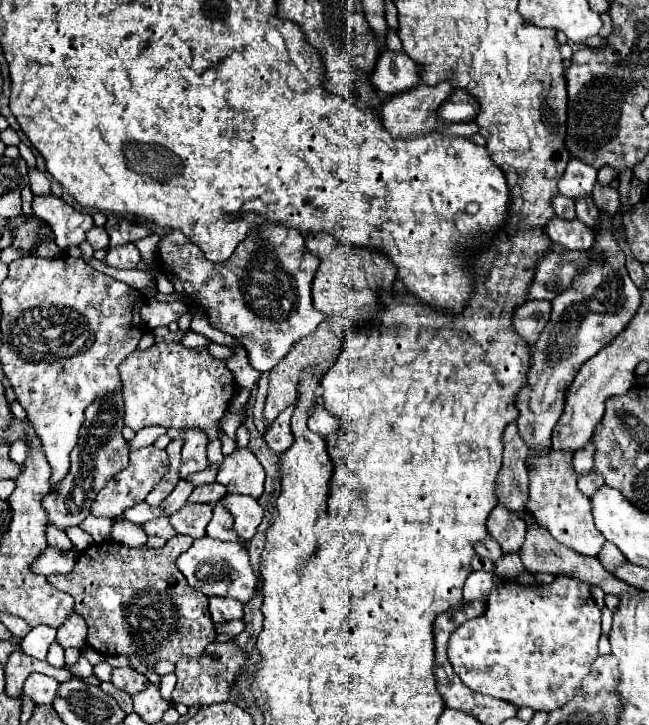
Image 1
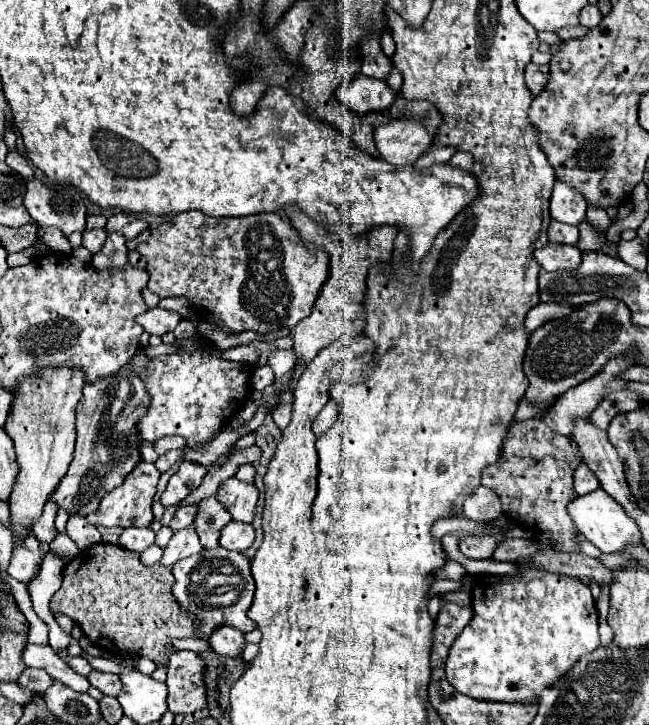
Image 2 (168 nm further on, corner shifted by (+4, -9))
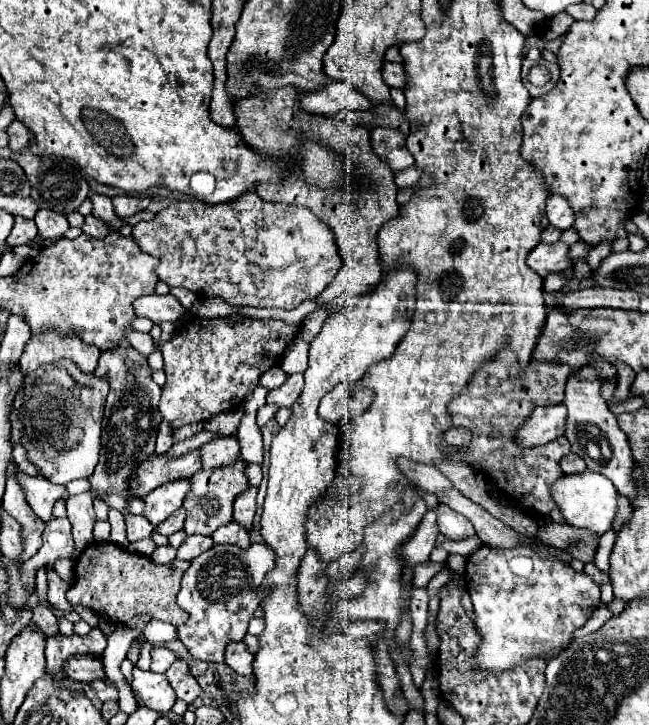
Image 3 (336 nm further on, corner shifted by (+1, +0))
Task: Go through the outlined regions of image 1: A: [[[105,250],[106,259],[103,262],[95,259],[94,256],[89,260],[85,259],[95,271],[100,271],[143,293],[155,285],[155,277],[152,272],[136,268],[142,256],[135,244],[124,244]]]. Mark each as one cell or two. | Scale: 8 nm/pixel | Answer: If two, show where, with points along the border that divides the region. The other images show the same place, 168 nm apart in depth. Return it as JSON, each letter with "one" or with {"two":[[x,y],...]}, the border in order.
{"A":{"two":[[102,262],[121,269],[136,269]]}}

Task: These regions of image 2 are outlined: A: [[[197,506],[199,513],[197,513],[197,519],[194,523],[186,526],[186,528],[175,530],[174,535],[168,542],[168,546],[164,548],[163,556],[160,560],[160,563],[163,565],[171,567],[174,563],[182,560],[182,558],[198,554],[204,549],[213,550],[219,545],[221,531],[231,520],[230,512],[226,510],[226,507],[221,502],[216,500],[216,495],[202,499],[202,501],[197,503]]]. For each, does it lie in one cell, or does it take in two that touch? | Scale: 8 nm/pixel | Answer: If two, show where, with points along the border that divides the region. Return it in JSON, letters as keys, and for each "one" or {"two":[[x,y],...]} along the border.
{"A":{"two":[[194,523],[199,543],[205,548]]}}

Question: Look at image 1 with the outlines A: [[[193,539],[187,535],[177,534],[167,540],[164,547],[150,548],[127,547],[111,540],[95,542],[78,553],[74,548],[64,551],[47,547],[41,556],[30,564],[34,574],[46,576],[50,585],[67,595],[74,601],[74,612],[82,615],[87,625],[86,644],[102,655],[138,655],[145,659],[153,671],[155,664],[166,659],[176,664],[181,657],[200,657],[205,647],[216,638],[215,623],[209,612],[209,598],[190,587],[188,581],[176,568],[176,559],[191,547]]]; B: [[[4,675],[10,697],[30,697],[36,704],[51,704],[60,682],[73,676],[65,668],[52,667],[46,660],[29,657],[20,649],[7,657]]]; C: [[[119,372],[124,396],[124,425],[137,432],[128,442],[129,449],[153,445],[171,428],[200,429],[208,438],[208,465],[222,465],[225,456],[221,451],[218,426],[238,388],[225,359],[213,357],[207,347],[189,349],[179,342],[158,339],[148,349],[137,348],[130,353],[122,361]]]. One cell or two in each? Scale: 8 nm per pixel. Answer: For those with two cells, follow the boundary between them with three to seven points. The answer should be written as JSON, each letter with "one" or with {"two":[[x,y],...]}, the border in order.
{"A":{"two":[[79,553],[76,557],[76,562],[67,573],[46,576]]},"B":{"two":[[59,682],[55,678],[35,670],[25,679],[21,686],[22,695]]},"C":{"two":[[166,430],[160,425],[153,425],[136,431]]}}

